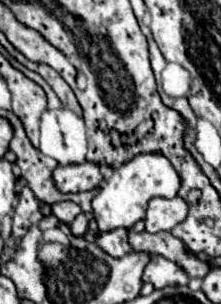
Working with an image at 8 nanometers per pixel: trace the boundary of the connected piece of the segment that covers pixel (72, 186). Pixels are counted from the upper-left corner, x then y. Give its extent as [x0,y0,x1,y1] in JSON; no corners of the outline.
[53,162,101,194]

